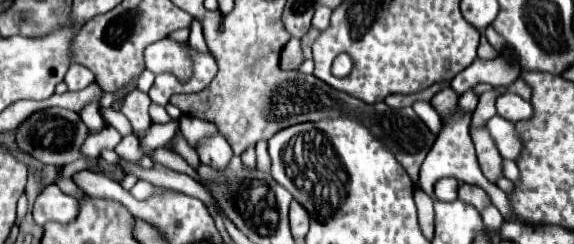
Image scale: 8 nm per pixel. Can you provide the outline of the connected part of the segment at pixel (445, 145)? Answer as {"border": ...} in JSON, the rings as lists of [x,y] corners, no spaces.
{"border":[[[456,105],[456,109],[452,113],[448,113],[448,117],[442,119],[442,131],[438,133],[438,139],[436,143],[432,145],[430,153],[426,155],[422,167],[420,167],[420,177],[418,177],[418,185],[420,189],[424,189],[430,197],[434,195],[434,183],[438,179],[444,179],[444,177],[454,177],[458,181],[464,181],[464,183],[470,183],[470,185],[478,185],[482,187],[488,197],[492,199],[492,203],[498,207],[498,211],[502,213],[504,221],[512,221],[512,217],[508,217],[508,197],[502,189],[498,189],[494,183],[490,183],[484,173],[480,171],[480,163],[478,163],[478,157],[476,157],[476,151],[474,151],[474,143],[470,139],[470,121],[472,121],[472,113],[470,111],[464,111]]]}

